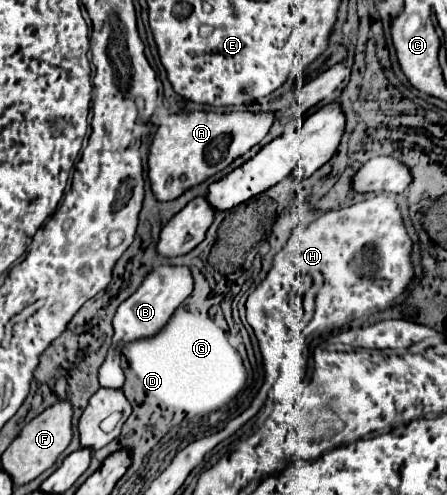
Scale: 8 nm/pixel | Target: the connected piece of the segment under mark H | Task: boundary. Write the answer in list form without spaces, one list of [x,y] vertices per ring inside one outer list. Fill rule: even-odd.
[[[377,195],[351,207],[329,211],[301,233],[293,233],[283,251],[277,253],[273,267],[263,279],[263,283],[247,299],[247,321],[259,339],[263,361],[273,361],[277,359],[277,355],[283,355],[285,351],[281,351],[281,347],[285,347],[287,341],[291,341],[305,329],[305,295],[313,295],[315,307],[321,307],[321,321],[331,321],[333,327],[343,327],[353,319],[389,307],[415,277],[411,251],[413,241],[405,229],[399,205],[387,195]]]

